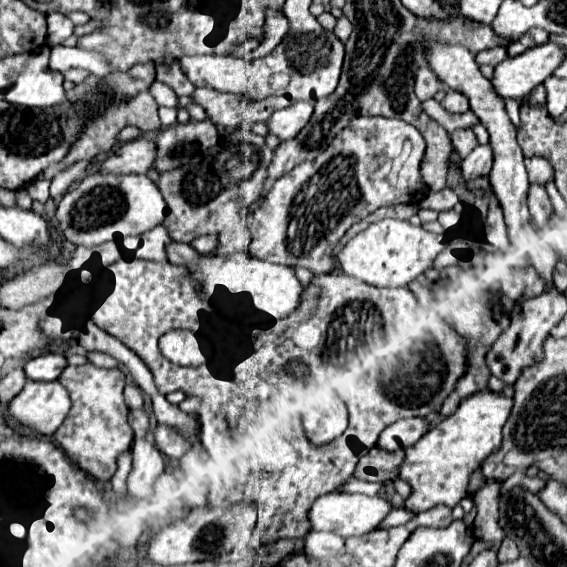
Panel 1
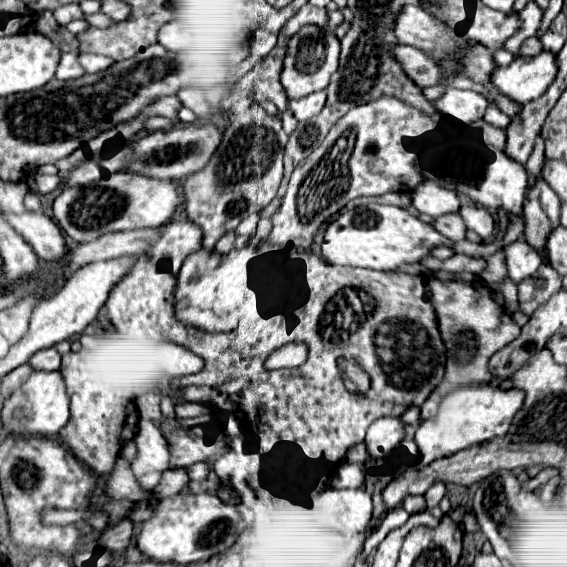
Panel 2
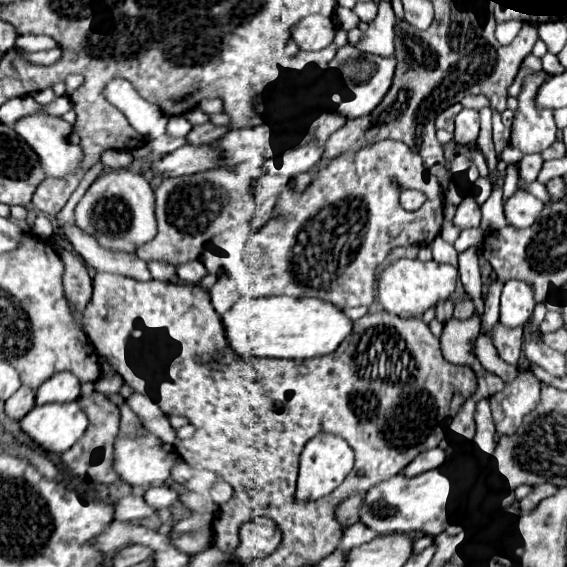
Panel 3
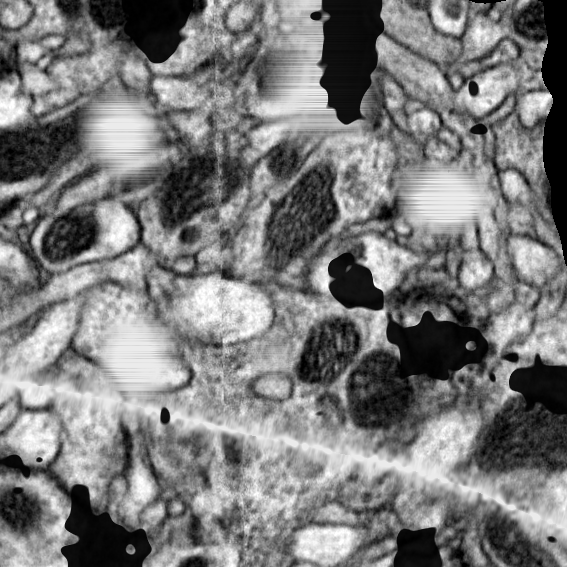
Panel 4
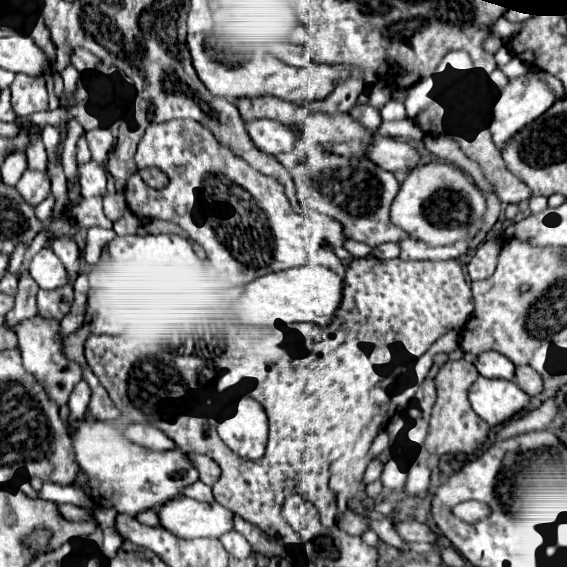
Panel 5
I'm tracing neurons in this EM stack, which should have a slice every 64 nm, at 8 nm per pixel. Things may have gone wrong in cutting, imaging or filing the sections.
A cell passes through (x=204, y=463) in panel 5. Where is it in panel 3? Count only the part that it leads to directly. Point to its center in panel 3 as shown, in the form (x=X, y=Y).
(x=348, y=513)

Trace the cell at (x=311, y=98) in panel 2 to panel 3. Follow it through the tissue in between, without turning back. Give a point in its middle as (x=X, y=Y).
(x=292, y=164)

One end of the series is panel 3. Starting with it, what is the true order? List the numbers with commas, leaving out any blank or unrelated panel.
3, 5, 1, 4, 2

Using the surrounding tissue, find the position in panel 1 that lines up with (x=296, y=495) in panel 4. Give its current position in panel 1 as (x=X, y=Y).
(x=312, y=464)

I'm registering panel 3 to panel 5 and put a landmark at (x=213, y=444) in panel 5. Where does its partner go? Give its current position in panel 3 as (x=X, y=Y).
(x=353, y=481)

